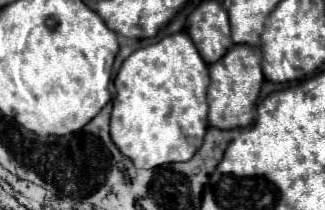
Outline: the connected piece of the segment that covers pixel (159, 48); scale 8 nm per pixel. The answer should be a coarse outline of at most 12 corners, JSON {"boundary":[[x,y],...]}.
{"boundary":[[180,31],[120,67],[110,135],[140,169],[188,161],[209,66]]}

